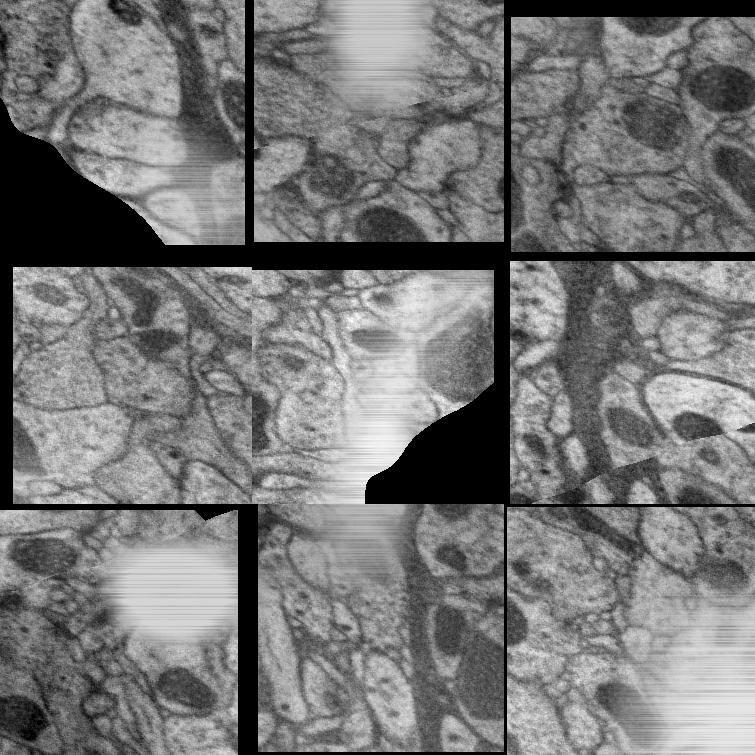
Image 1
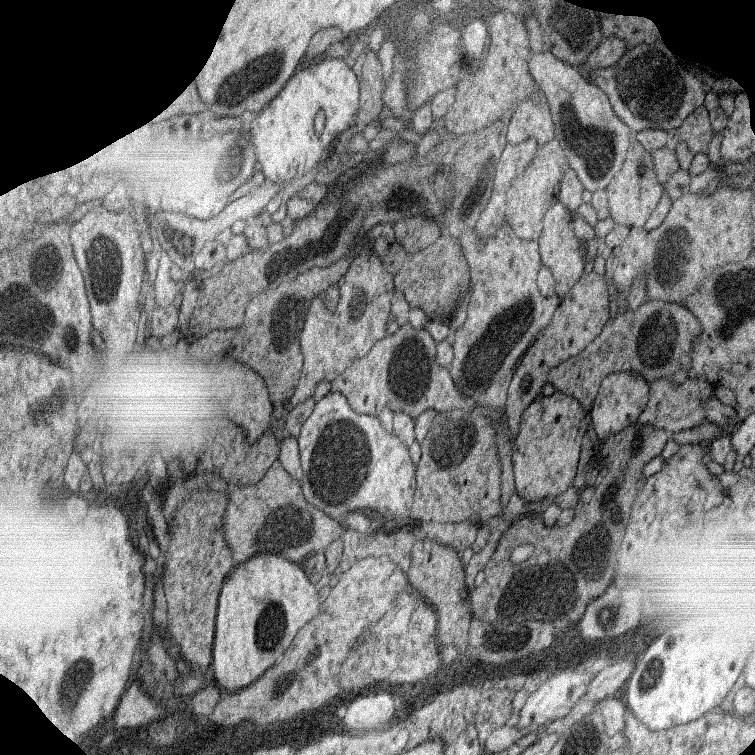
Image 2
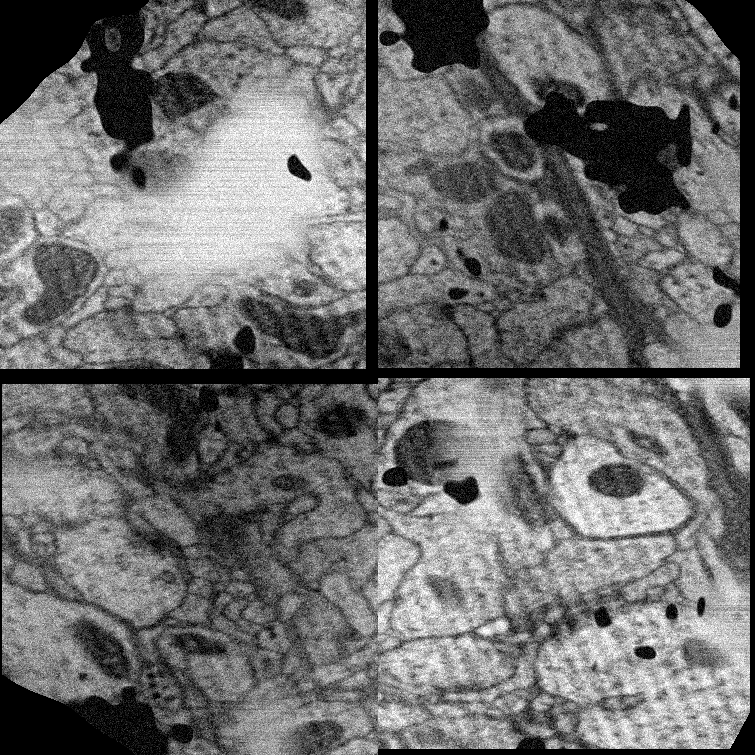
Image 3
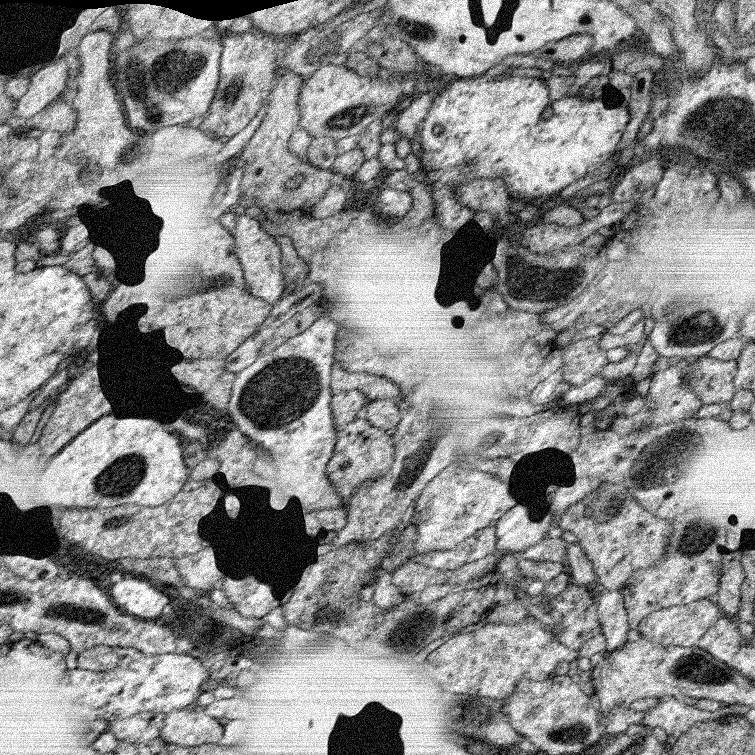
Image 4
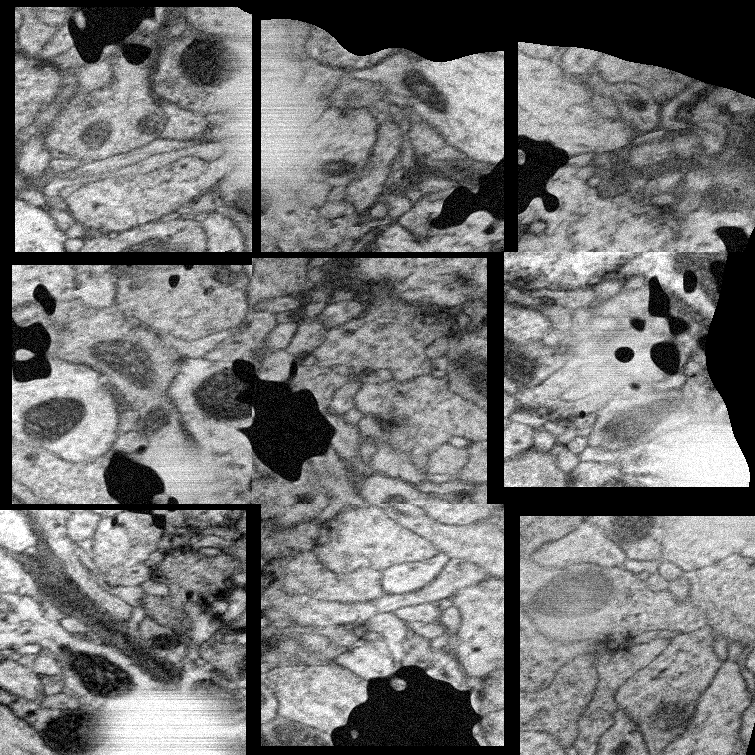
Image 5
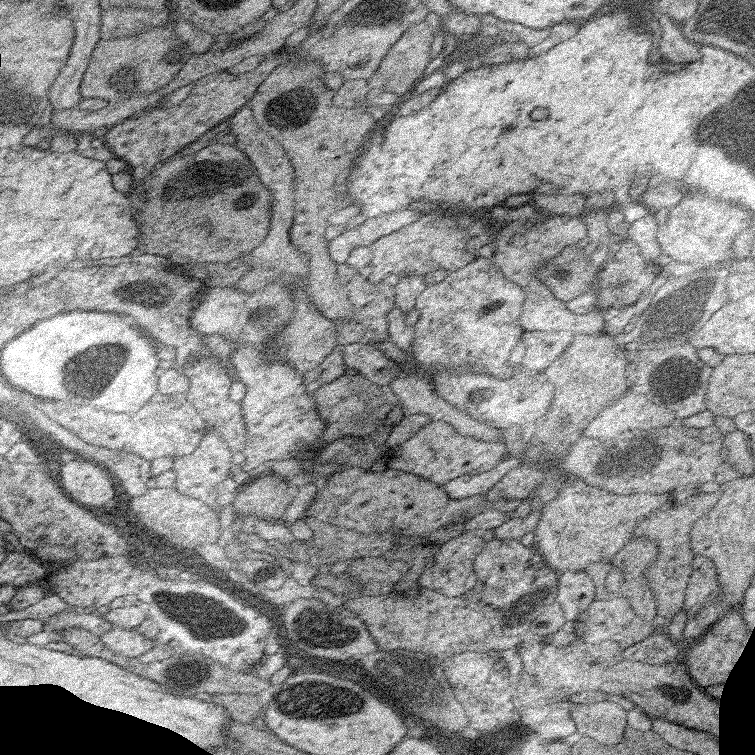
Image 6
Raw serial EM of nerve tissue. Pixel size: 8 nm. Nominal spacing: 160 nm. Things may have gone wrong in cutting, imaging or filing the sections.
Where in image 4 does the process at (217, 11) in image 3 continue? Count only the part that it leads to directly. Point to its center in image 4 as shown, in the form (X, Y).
(722, 640)

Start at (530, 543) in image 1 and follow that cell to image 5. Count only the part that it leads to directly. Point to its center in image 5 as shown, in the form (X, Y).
(329, 697)

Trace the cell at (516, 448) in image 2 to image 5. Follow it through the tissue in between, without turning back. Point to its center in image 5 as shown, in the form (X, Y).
(355, 539)

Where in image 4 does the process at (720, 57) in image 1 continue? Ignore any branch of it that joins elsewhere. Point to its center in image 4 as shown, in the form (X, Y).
(407, 371)

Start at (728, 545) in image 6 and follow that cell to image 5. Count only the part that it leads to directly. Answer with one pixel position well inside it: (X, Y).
(664, 694)

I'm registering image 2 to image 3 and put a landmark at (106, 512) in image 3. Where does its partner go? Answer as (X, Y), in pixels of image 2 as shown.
(374, 132)

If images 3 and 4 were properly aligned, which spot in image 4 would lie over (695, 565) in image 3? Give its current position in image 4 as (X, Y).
(13, 439)

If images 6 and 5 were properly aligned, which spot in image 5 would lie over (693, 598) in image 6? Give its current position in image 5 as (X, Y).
(604, 751)

